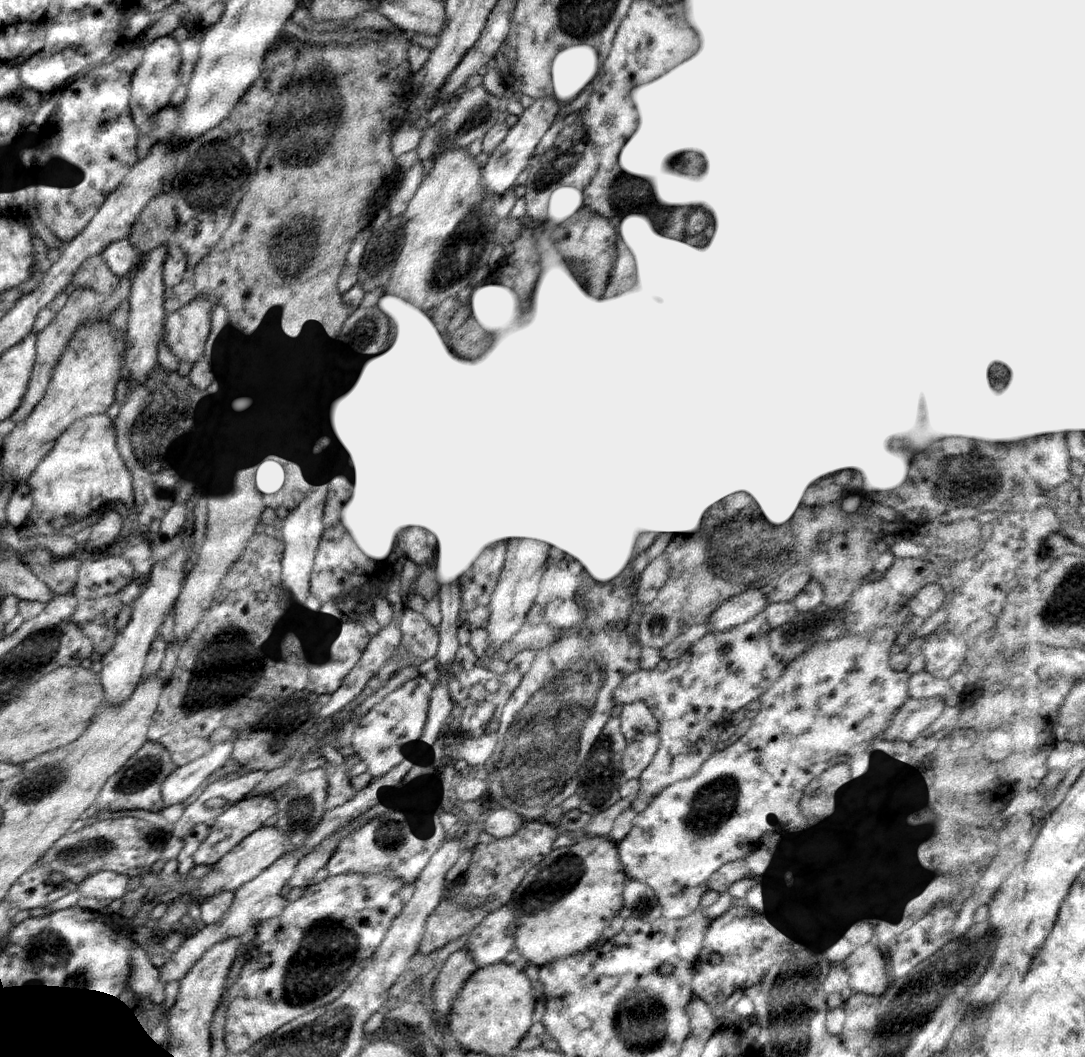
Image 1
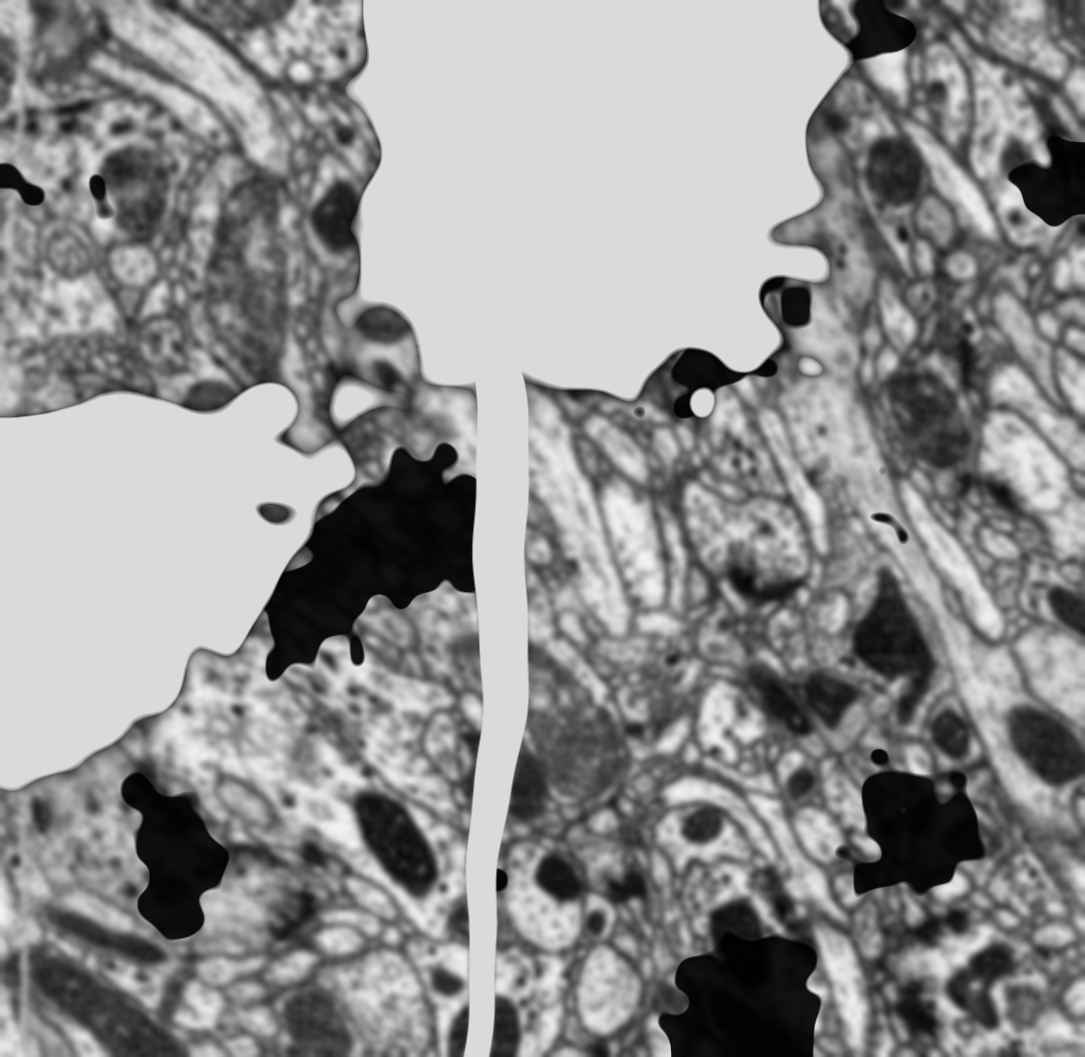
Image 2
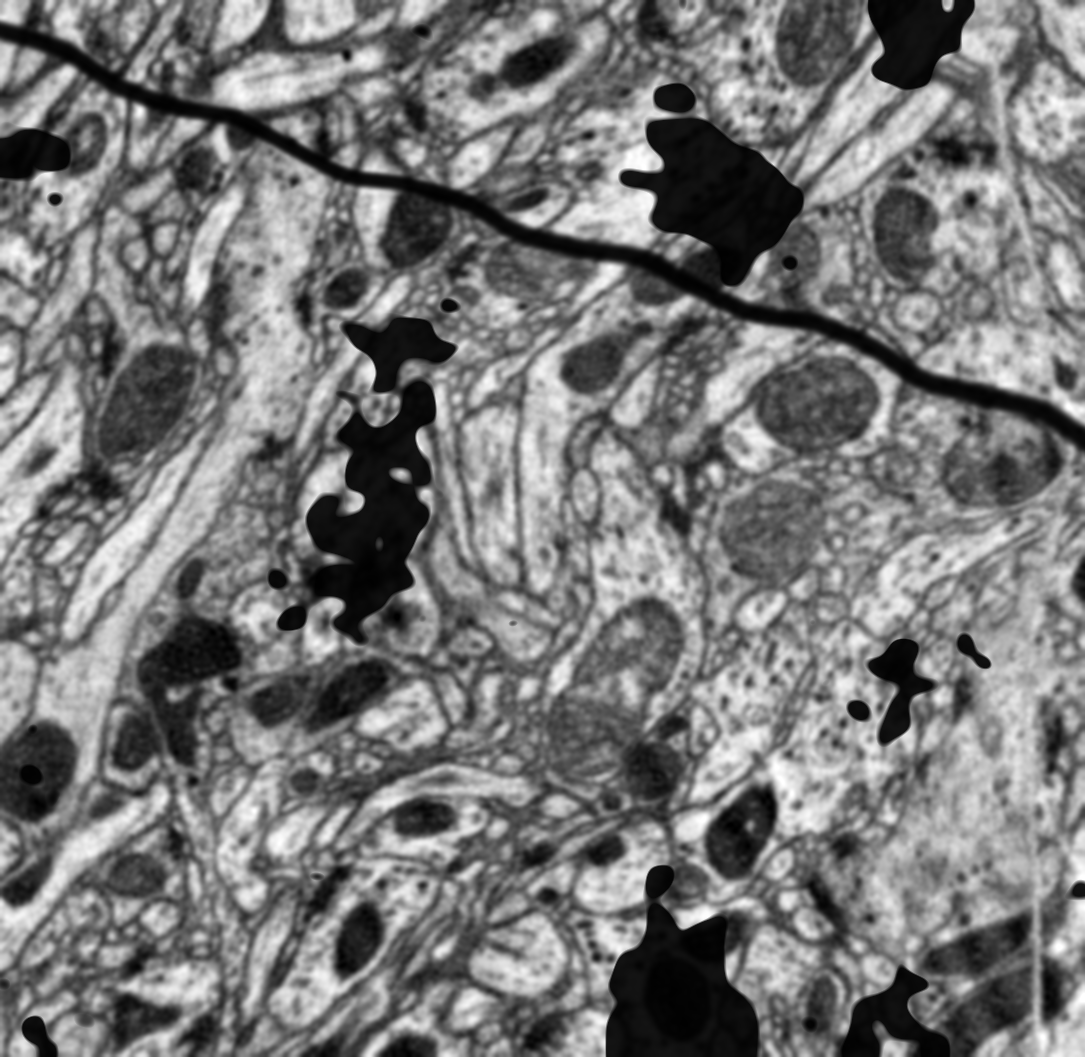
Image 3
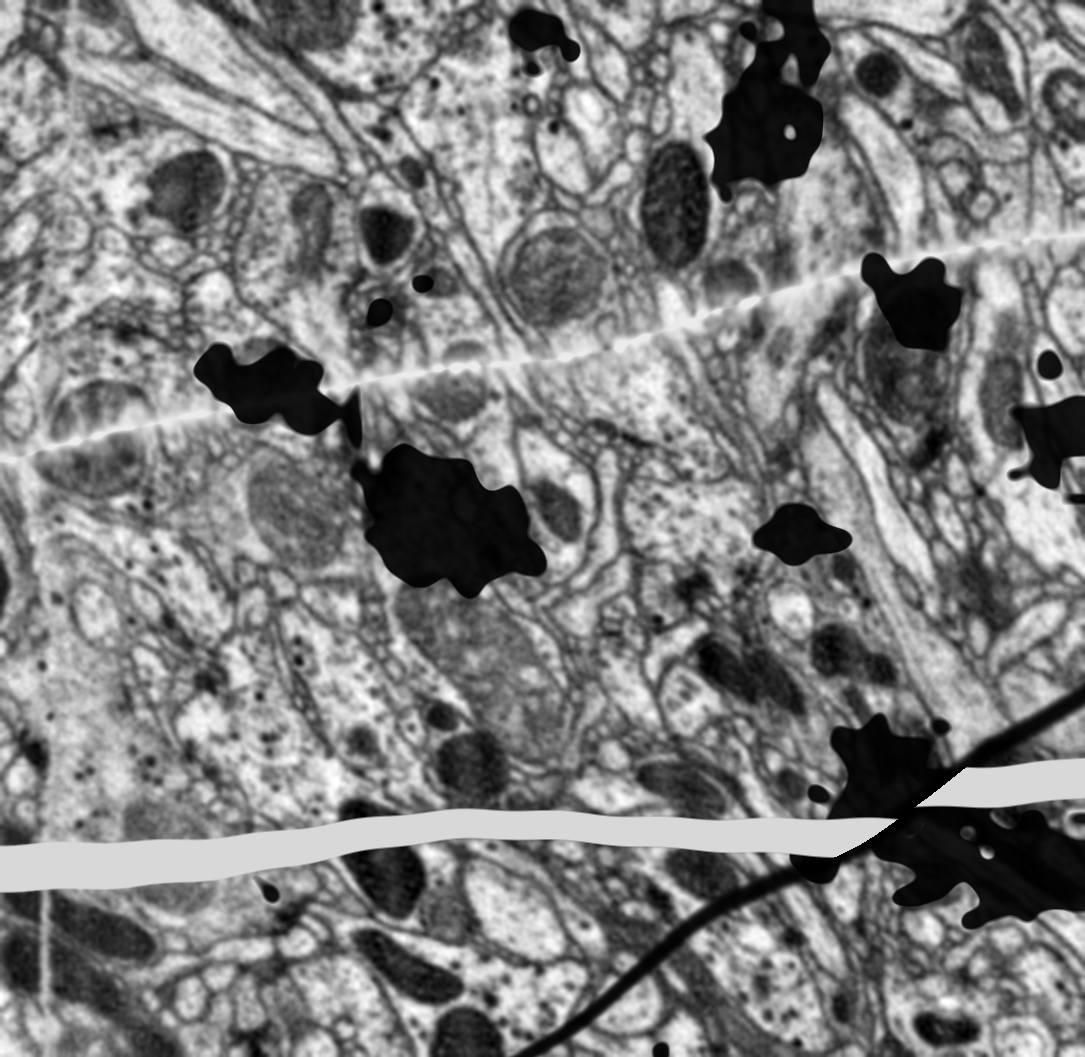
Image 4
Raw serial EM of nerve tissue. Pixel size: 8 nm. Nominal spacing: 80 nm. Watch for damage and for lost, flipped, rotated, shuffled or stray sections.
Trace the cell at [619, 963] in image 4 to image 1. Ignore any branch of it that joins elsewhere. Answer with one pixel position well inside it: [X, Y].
[459, 967]

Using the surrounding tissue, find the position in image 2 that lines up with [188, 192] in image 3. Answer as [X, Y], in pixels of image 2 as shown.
[901, 200]

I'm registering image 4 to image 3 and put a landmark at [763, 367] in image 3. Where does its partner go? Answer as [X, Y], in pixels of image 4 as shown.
[317, 351]

